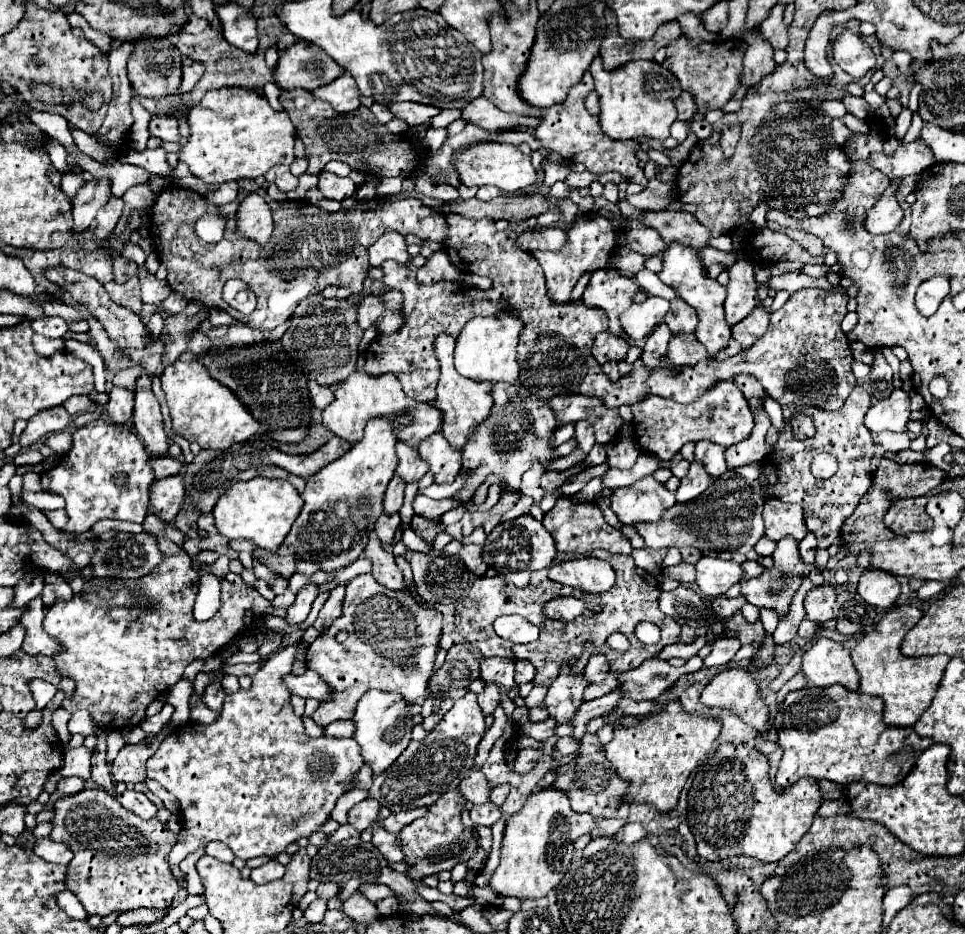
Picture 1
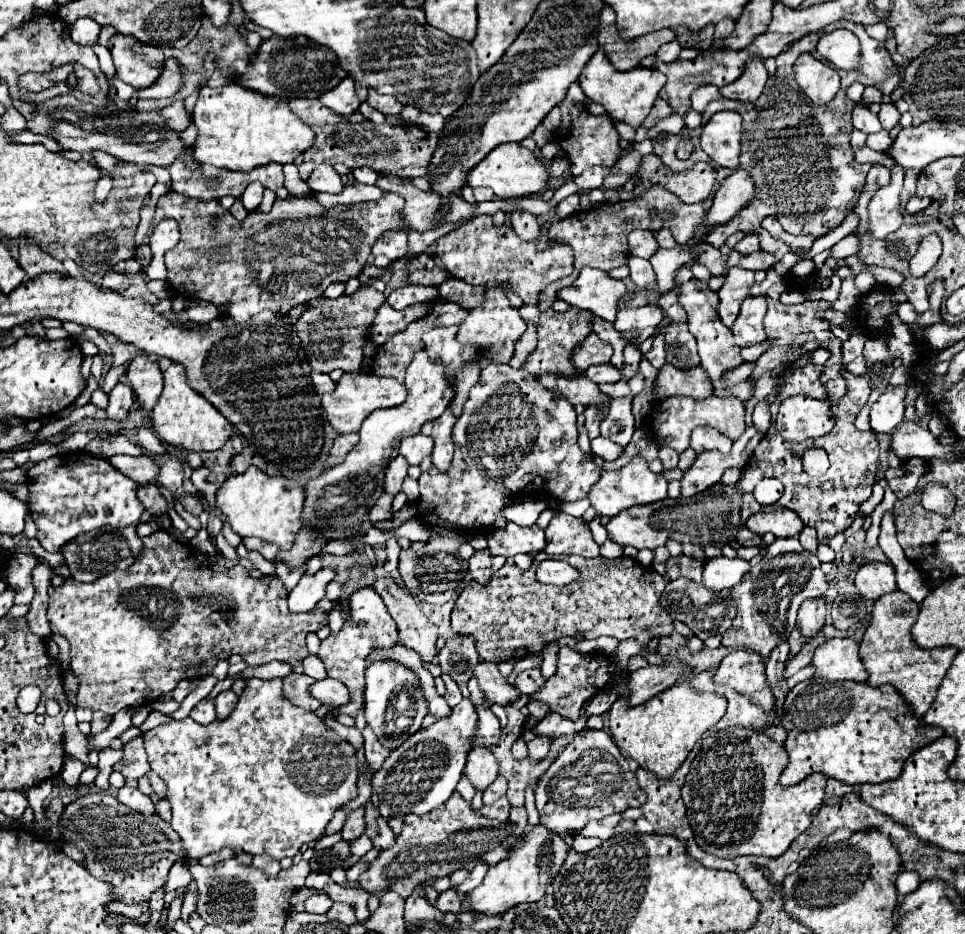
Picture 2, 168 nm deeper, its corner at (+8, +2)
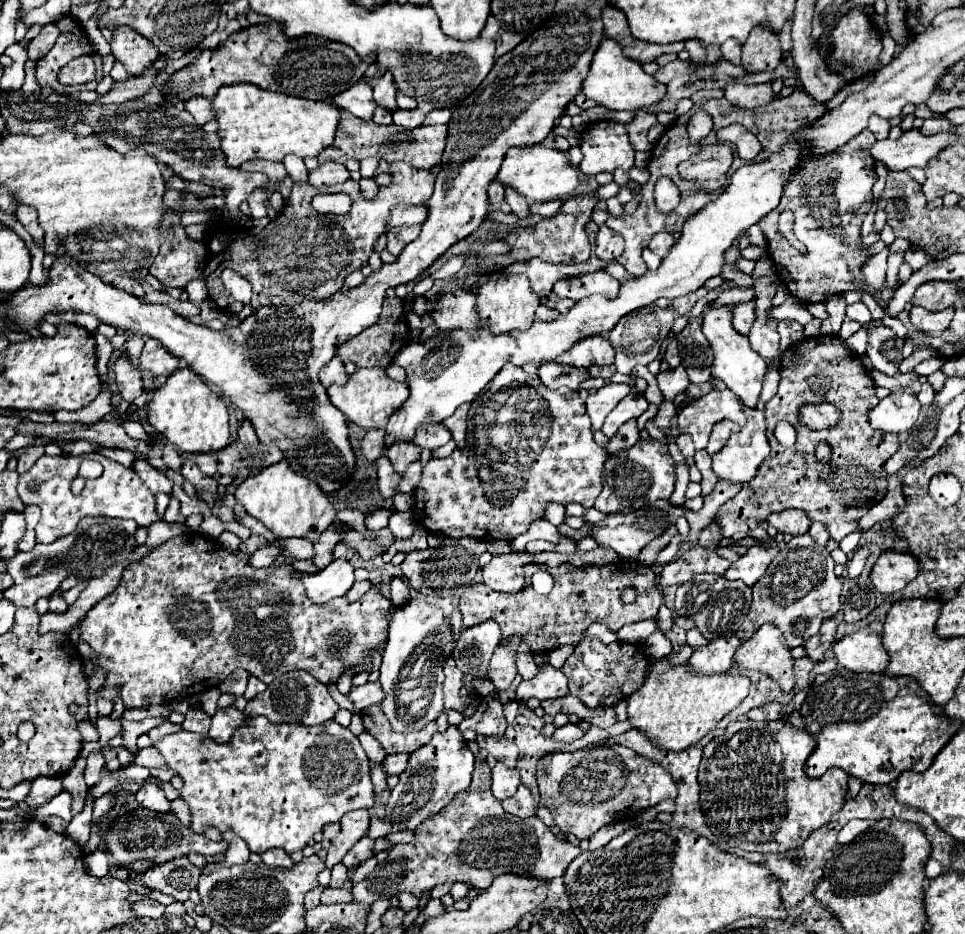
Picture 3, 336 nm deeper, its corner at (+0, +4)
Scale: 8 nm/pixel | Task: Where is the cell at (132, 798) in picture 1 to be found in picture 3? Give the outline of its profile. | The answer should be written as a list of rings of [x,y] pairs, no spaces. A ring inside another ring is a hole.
[[[144,783],[138,791],[136,791],[136,801],[140,807],[146,807],[146,809],[152,809],[152,811],[158,811],[158,813],[168,813],[170,811],[170,803],[168,799],[164,797],[164,793],[152,785],[152,783]]]

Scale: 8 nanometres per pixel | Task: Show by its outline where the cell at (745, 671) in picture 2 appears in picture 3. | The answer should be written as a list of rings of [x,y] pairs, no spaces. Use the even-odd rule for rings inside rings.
[[[770,623],[762,625],[748,641],[740,645],[734,663],[742,671],[758,671],[768,675],[780,685],[782,693],[788,693],[794,687],[794,659],[790,655],[790,647],[780,631]]]

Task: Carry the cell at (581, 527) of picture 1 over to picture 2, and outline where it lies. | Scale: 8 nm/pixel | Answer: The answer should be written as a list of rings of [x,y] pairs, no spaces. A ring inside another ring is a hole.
[[[558,511],[550,525],[546,527],[546,541],[548,545],[544,551],[550,557],[556,555],[582,555],[582,557],[598,557],[600,547],[592,537],[592,531],[582,519],[566,515]]]

